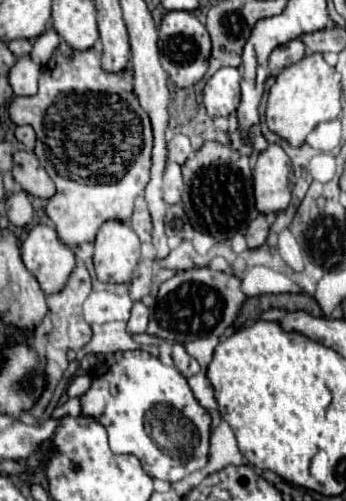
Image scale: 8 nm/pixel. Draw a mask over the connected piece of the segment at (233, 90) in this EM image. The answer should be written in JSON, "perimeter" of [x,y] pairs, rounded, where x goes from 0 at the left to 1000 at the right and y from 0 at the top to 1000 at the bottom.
{"perimeter":[[[639,136],[598,160],[587,176],[587,208],[610,236],[662,232],[685,220],[697,204],[691,160],[697,148],[685,136]]]}

